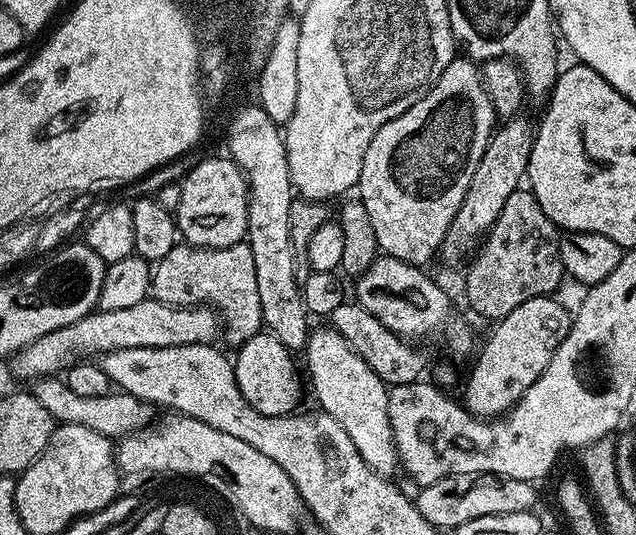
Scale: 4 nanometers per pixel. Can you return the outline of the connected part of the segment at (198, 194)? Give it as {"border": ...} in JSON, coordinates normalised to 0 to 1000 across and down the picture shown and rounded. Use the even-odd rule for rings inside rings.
{"border":[[[322,297],[292,323],[283,346],[286,361],[275,407],[289,452],[302,462],[362,462],[387,445],[392,344],[365,297]]]}

